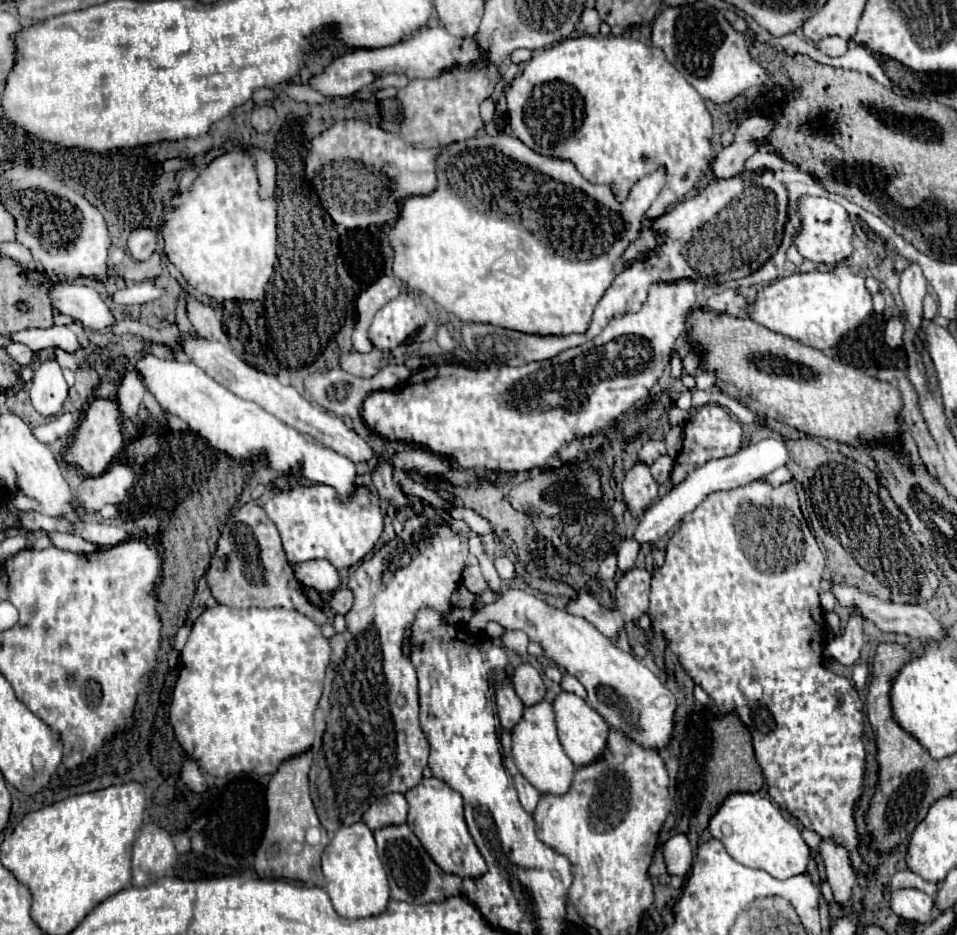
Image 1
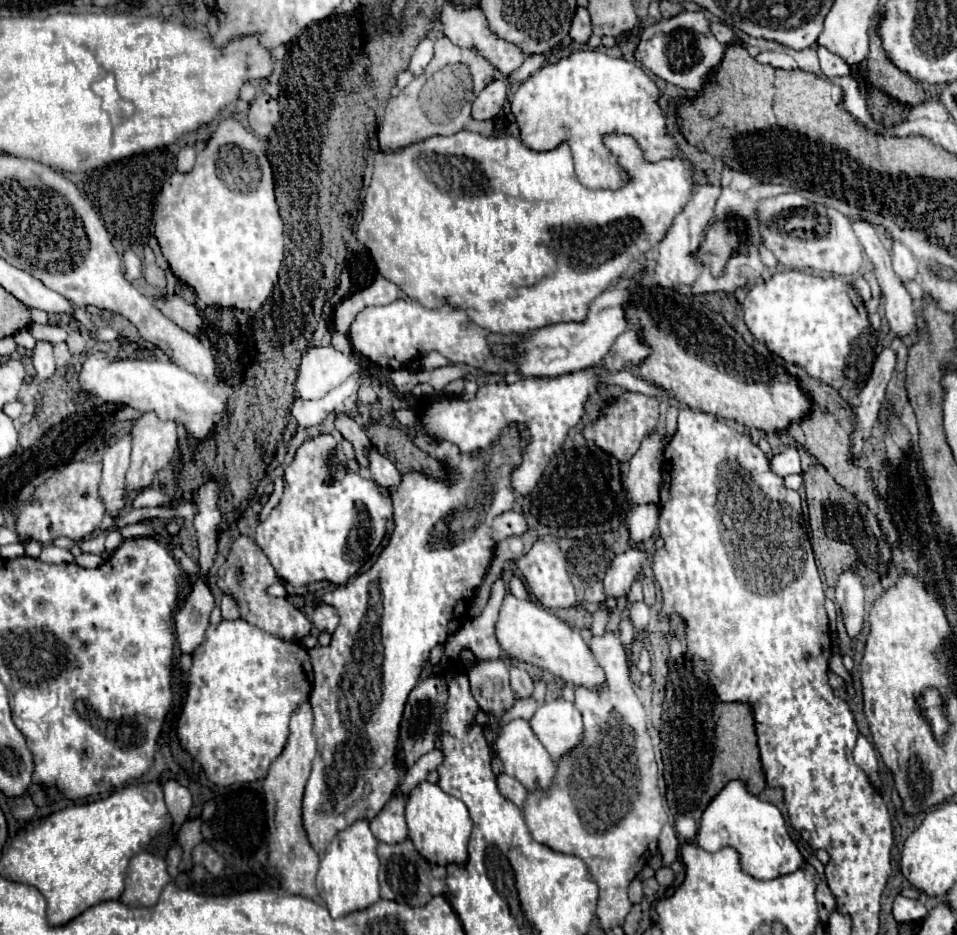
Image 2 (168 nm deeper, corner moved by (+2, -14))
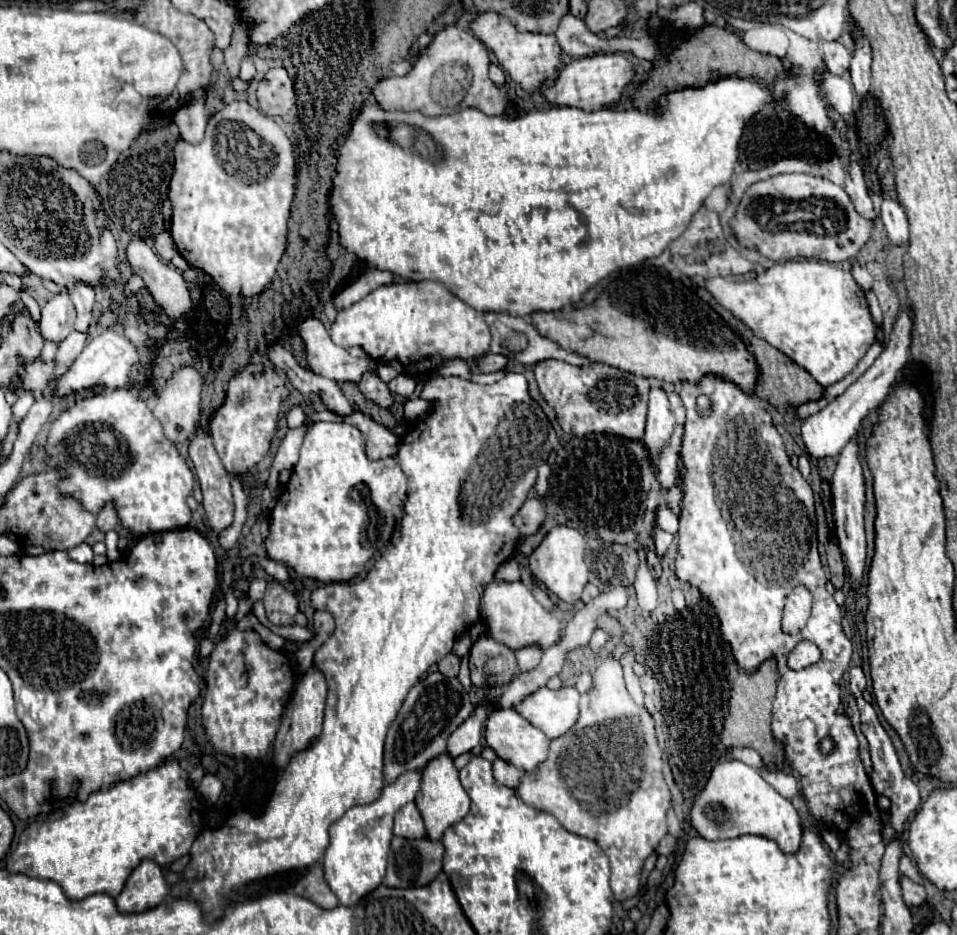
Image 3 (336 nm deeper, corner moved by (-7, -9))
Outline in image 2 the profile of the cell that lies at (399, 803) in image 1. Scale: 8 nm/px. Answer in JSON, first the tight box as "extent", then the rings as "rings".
{"extent":[370,796,408,844],"rings":[[[404,796],[392,798],[370,822],[370,830],[376,836],[376,840],[386,844],[398,844],[408,836],[408,828],[404,820],[404,804],[406,804]]]}

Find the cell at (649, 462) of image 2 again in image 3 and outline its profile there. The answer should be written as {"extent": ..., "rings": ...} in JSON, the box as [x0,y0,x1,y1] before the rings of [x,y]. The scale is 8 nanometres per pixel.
{"extent":[643,385,675,459],"rings":[[[653,385],[649,391],[649,413],[647,413],[647,427],[643,435],[643,443],[651,459],[655,459],[663,451],[665,441],[673,433],[673,427],[675,427],[675,415],[669,405],[667,393],[663,391],[663,387]]]}

